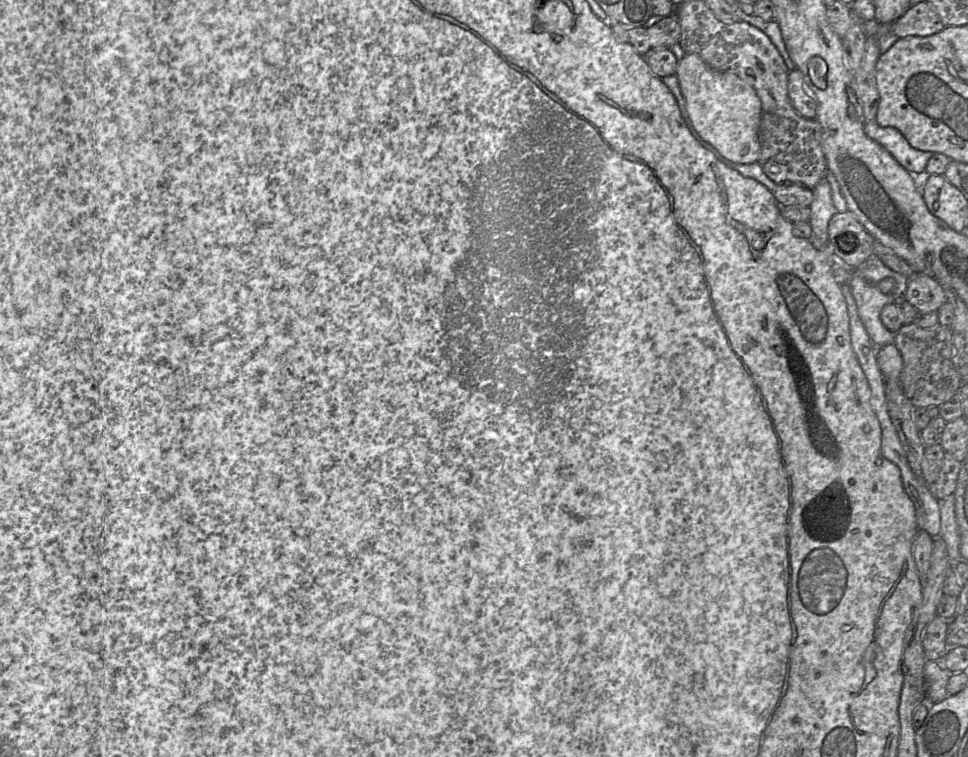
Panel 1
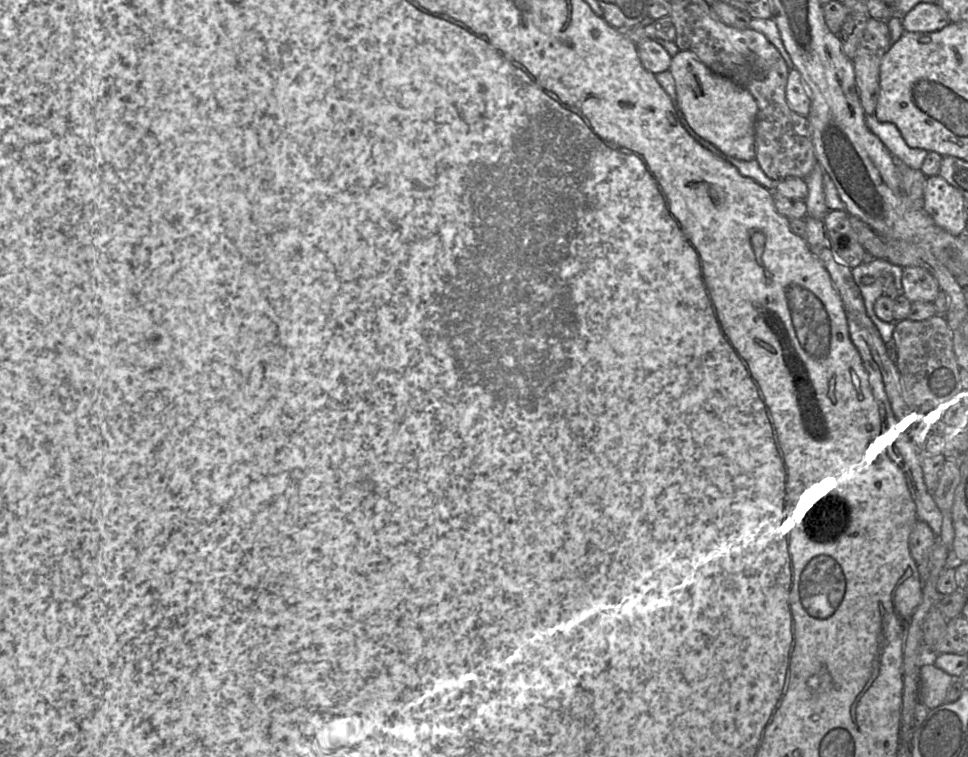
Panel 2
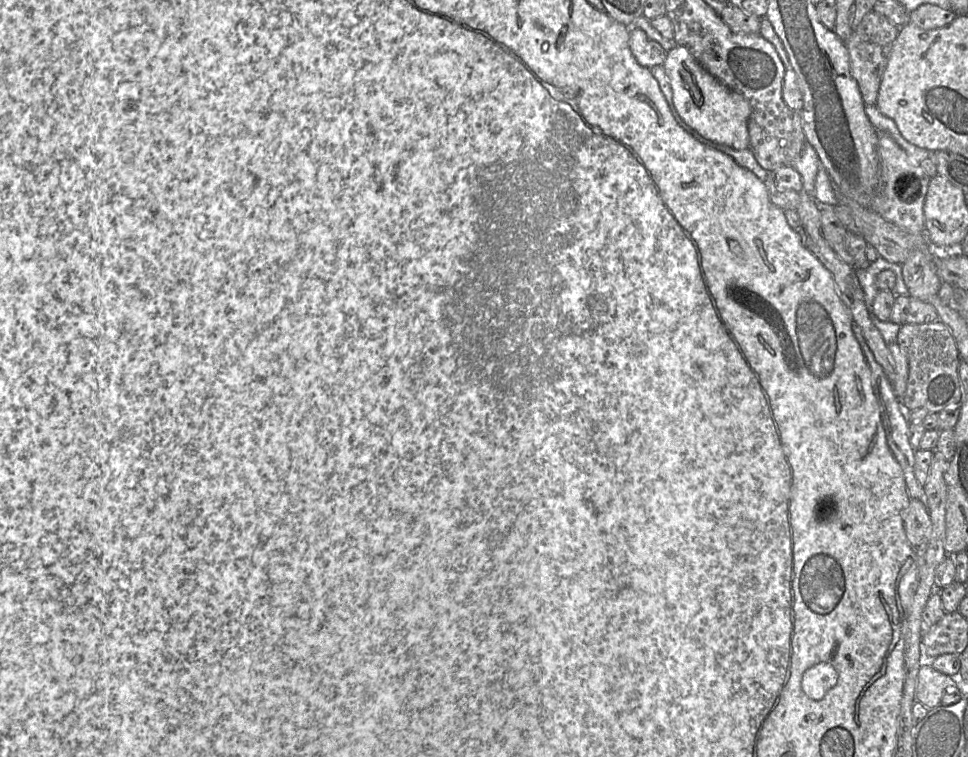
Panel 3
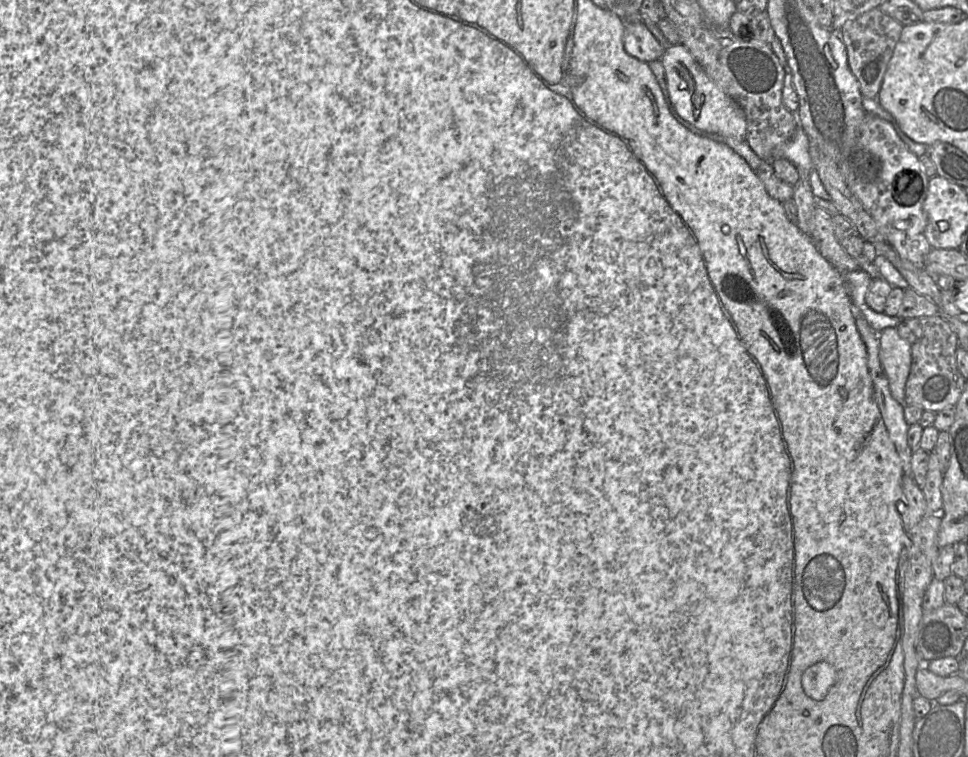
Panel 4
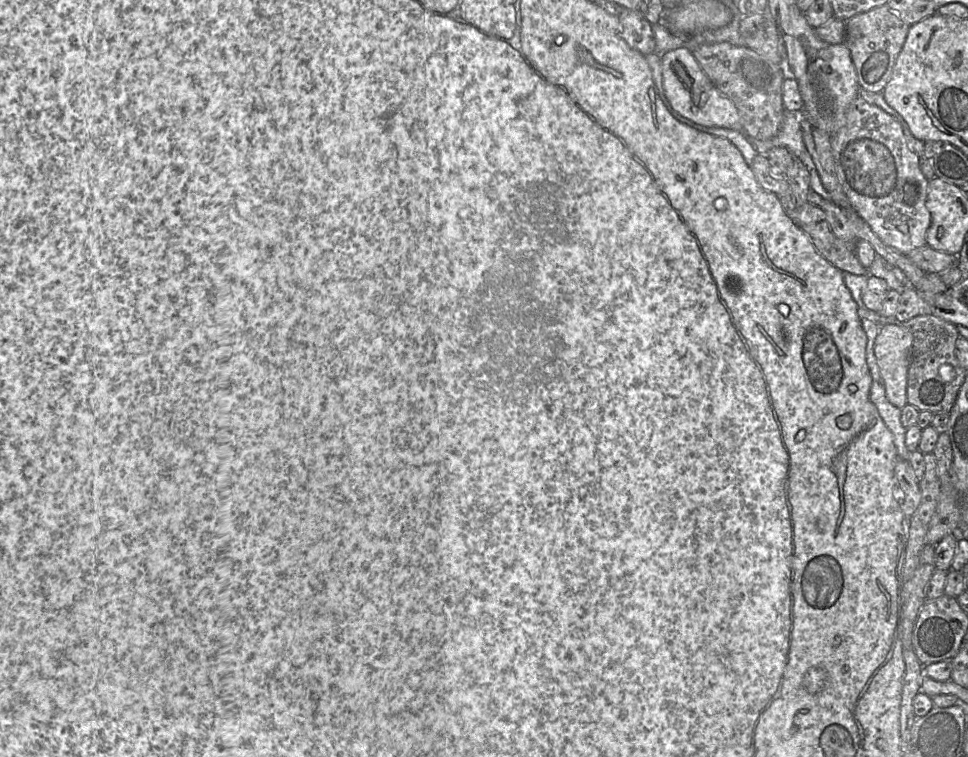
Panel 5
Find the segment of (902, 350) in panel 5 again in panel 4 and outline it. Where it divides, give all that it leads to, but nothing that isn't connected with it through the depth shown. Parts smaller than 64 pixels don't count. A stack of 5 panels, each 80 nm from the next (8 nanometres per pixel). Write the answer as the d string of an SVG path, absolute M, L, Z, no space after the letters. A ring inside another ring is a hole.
M897 327L883 329L878 337L879 359L889 381L891 395L904 404L905 387L912 363L911 345L899 335Z

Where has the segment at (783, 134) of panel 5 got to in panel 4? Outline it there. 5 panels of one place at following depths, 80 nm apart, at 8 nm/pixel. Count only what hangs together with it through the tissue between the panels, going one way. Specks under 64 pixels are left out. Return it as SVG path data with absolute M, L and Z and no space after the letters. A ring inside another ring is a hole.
M798 125L792 139L773 151L773 158L787 159L797 168L800 178L809 178L814 170L809 148L809 138L803 128Z

